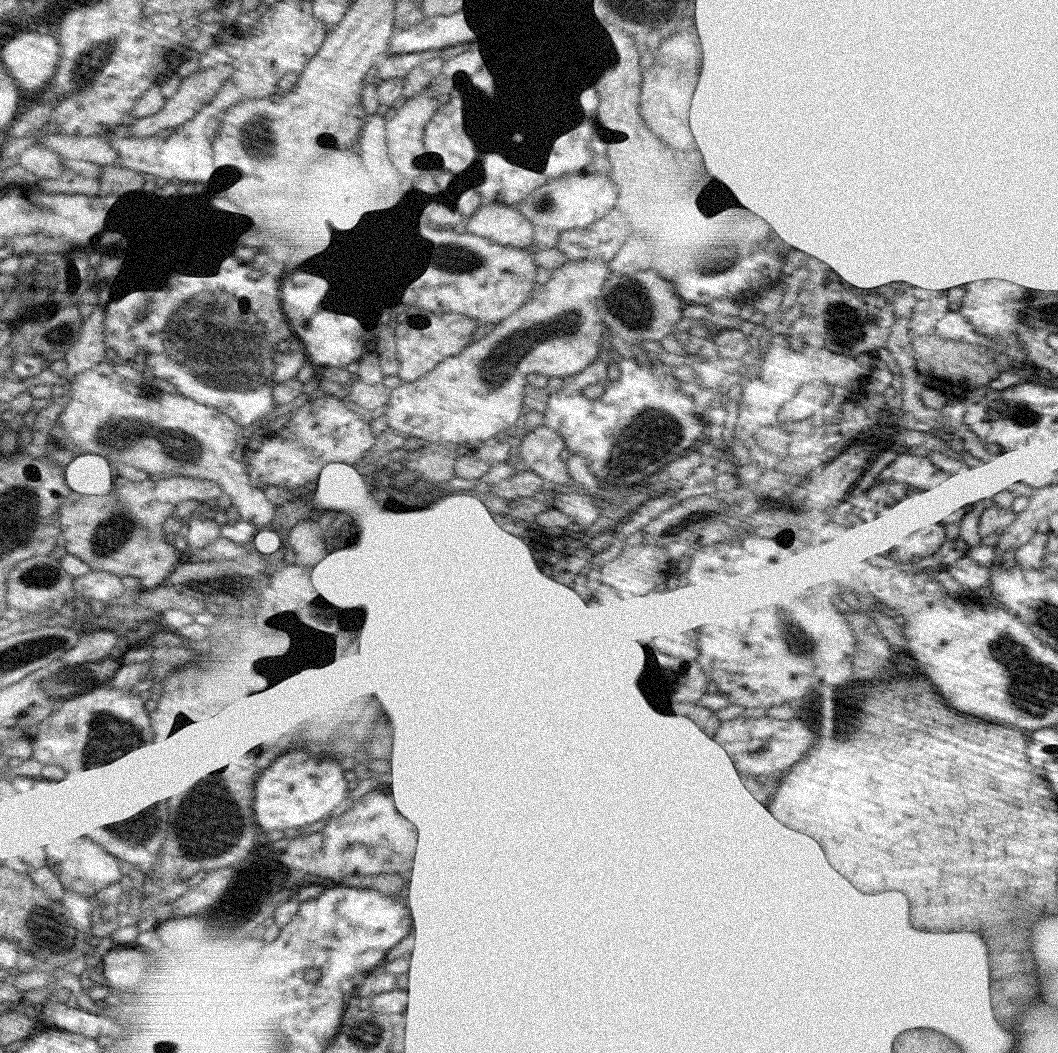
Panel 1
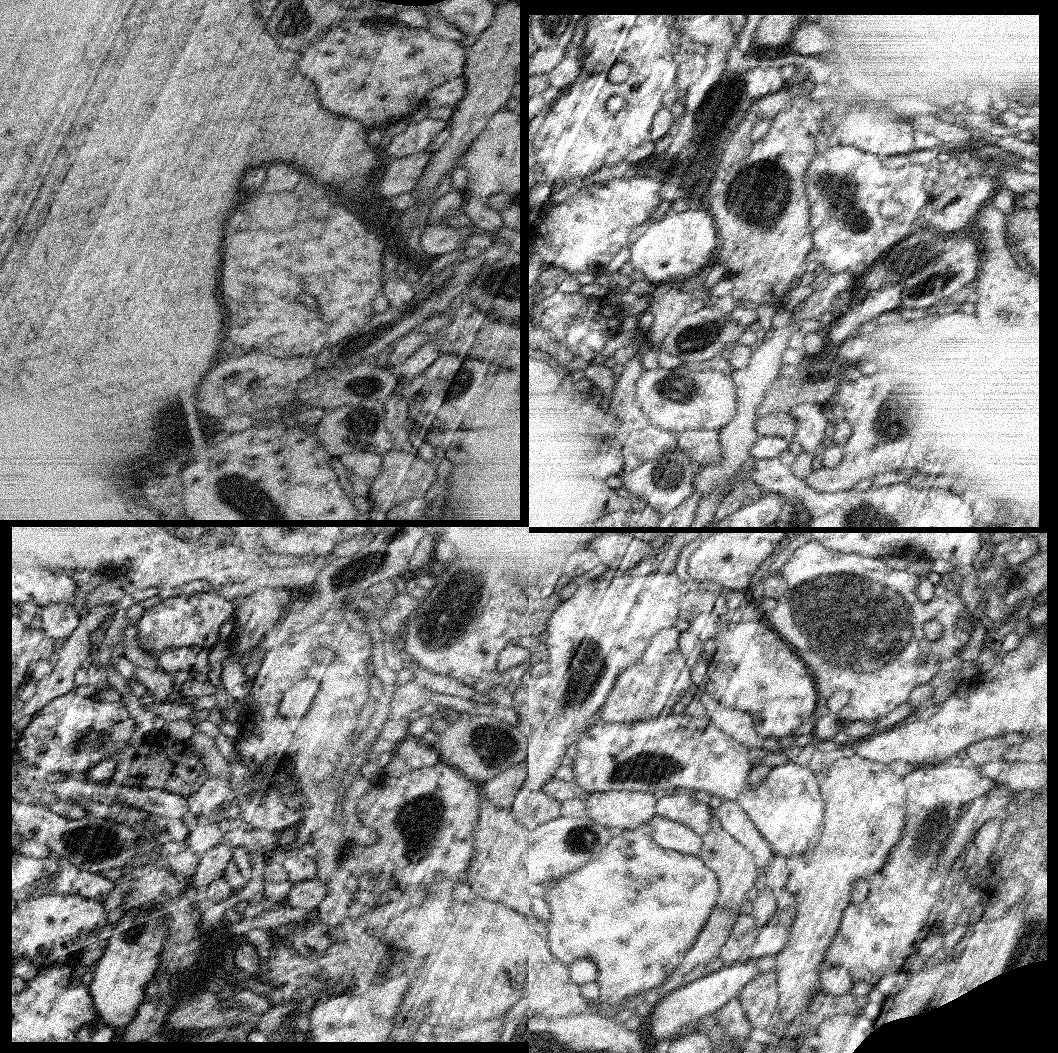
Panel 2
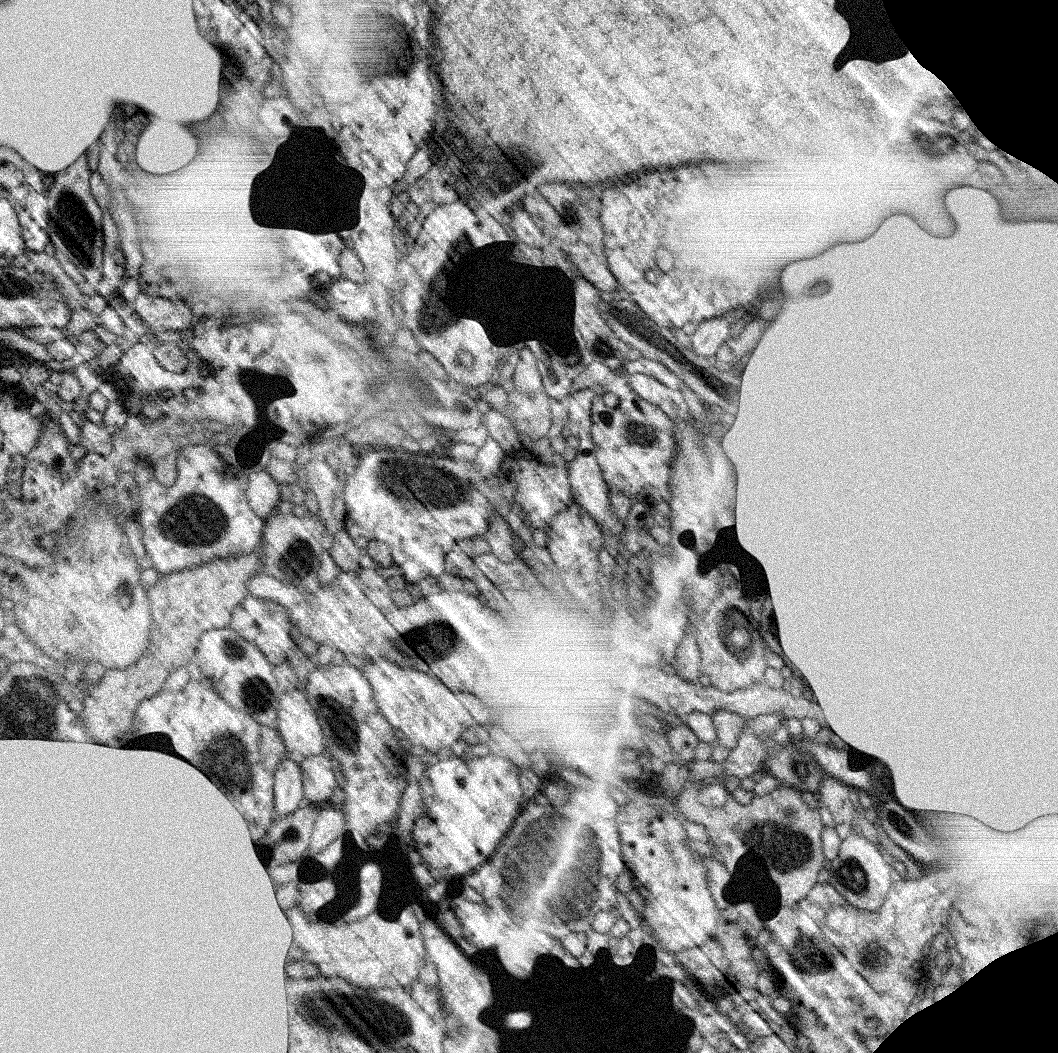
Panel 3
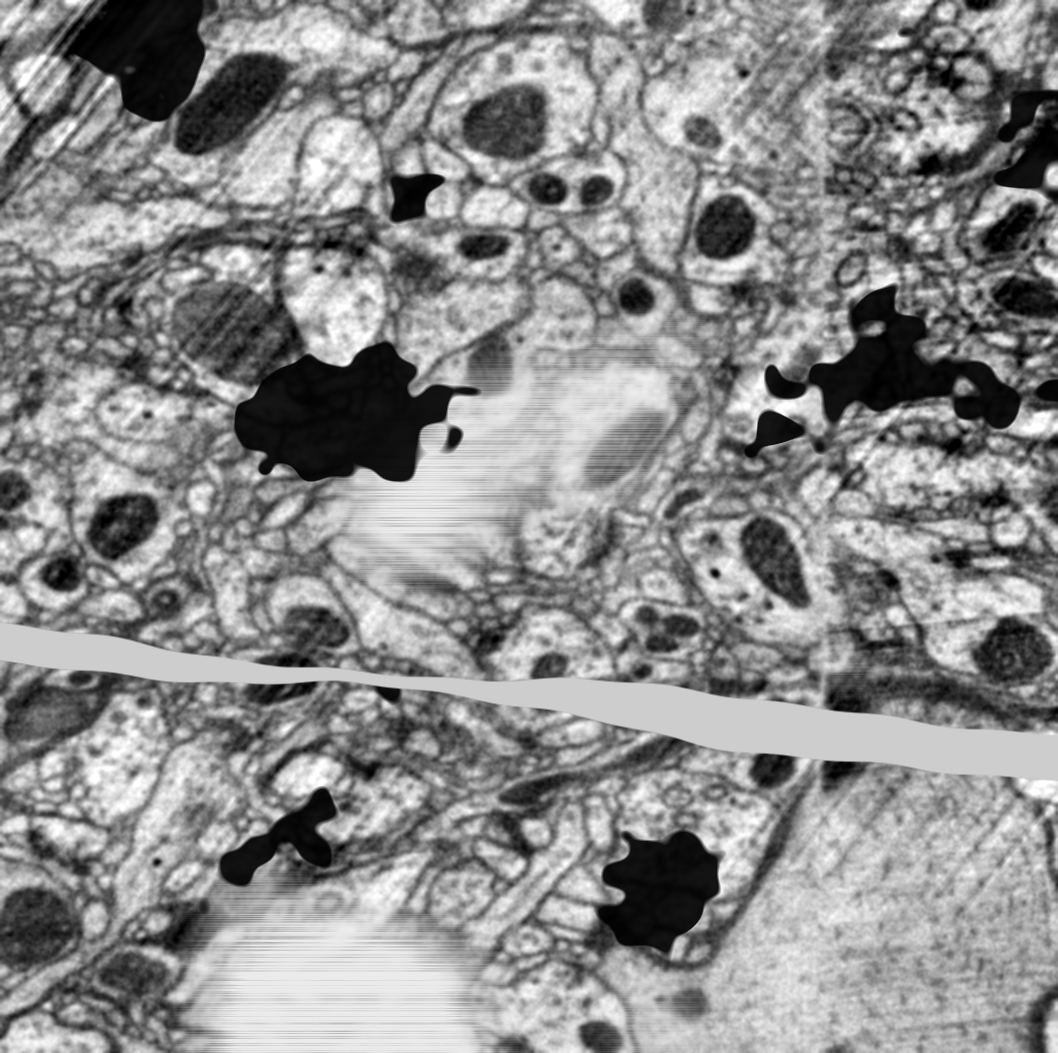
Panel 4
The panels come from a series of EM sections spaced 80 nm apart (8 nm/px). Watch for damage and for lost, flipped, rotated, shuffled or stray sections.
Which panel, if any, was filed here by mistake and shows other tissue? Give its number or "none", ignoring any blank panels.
none

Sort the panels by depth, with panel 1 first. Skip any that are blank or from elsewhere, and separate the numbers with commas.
1, 2, 3, 4

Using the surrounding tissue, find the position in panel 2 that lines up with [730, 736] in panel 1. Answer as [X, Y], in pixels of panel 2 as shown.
[285, 387]

